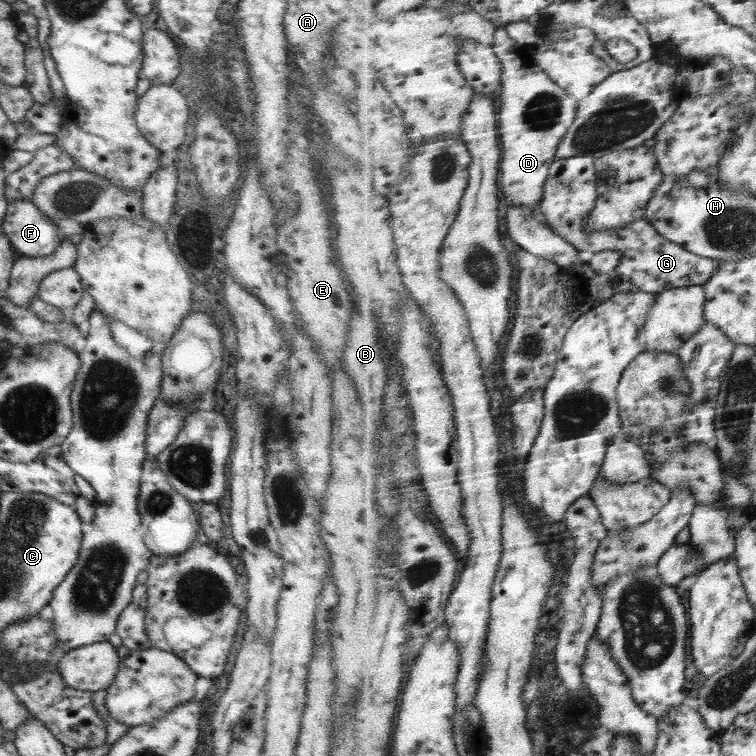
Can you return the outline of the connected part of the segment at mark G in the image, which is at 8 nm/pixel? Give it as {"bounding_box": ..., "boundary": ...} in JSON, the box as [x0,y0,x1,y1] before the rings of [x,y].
{"bounding_box":[541,154,719,294],"boundary":[[[590,154],[572,156],[557,160],[551,166],[550,176],[545,186],[544,198],[541,204],[541,212],[545,214],[547,222],[551,224],[554,231],[562,235],[574,246],[577,246],[587,256],[594,256],[594,254],[605,250],[619,250],[622,252],[622,255],[624,255],[622,264],[613,273],[613,287],[614,290],[618,290],[616,294],[634,290],[659,294],[675,288],[688,288],[689,286],[708,284],[713,279],[719,264],[718,260],[700,256],[690,249],[684,248],[684,245],[668,240],[667,236],[662,236],[661,232],[658,232],[658,229],[648,219],[631,222],[619,229],[604,229],[601,231],[587,229],[585,220],[590,218],[592,211],[596,208],[597,200],[598,170],[596,170],[596,157]]]}

